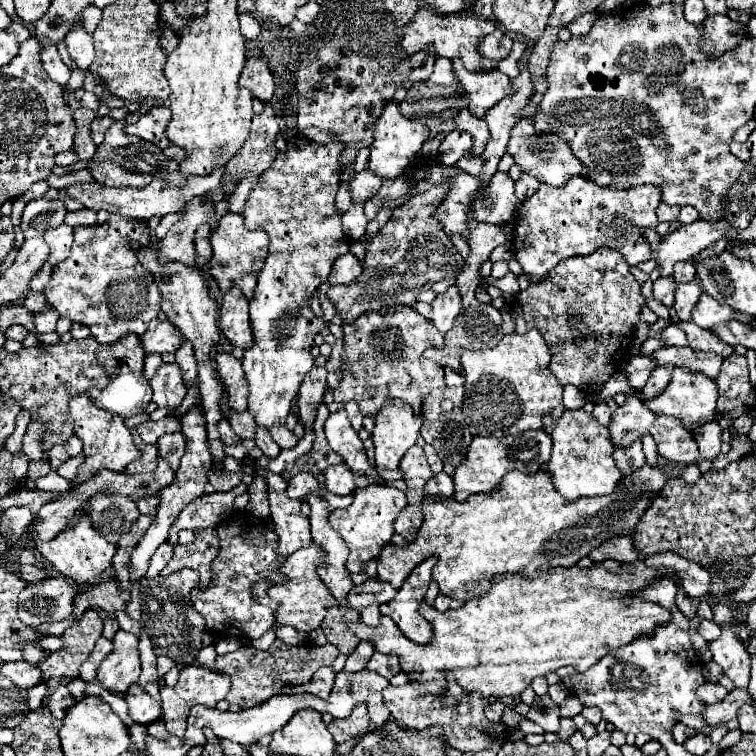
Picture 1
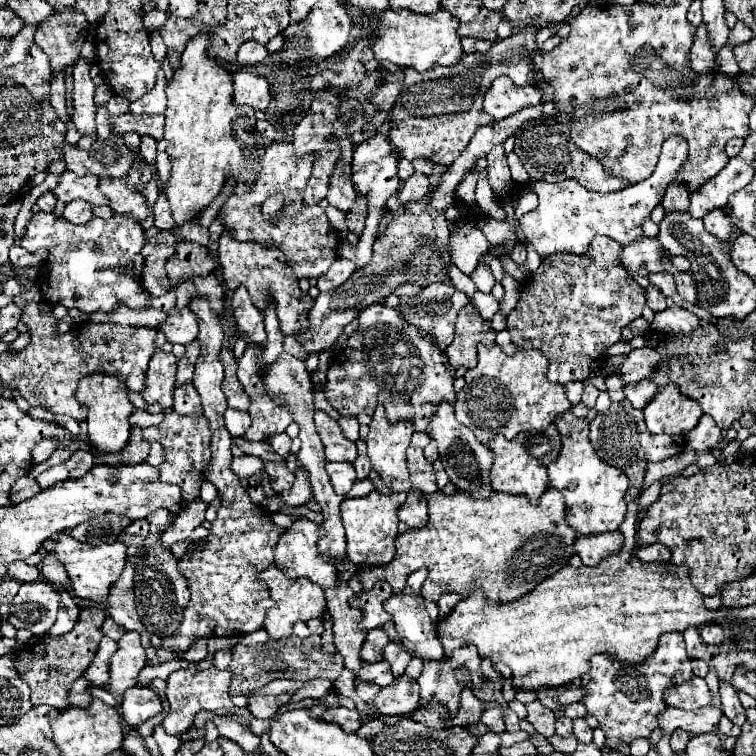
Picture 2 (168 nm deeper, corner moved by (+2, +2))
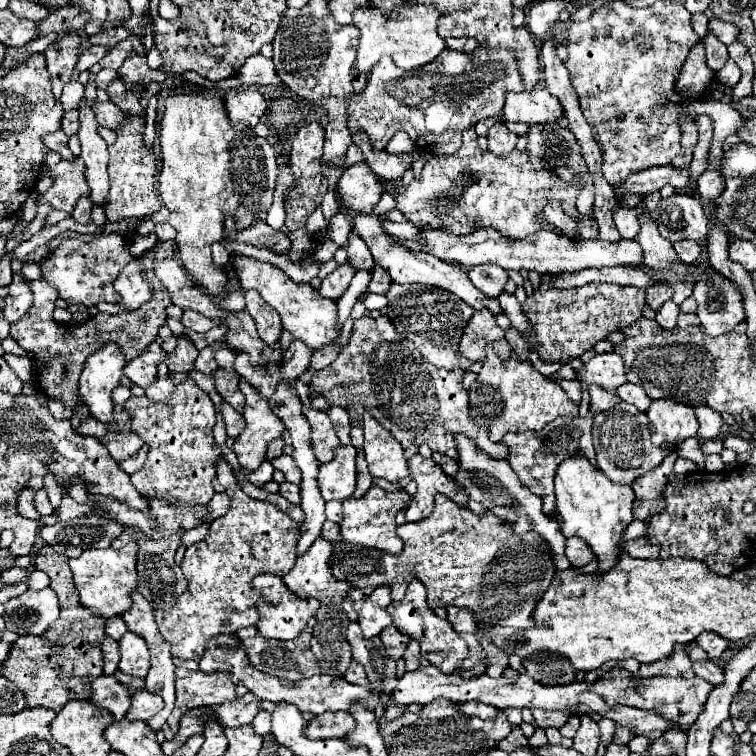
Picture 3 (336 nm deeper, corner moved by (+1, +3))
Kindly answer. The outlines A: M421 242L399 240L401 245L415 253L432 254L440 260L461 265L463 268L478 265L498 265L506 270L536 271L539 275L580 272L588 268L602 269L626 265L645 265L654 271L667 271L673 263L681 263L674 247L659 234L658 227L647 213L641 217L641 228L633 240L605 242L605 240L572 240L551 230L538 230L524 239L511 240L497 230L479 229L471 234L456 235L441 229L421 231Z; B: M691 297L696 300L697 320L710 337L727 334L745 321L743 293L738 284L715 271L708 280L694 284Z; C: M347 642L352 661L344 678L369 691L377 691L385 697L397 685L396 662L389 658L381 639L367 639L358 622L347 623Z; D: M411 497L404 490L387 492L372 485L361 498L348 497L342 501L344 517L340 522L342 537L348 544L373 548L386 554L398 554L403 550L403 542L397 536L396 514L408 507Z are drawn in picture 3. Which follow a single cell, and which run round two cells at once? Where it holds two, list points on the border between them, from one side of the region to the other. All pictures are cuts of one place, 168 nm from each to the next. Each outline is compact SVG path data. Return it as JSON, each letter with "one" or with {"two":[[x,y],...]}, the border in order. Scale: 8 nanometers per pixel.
{"A":{"two":[[634,239],[642,250],[642,264]]},"B":"one","C":{"two":[[352,661],[356,661],[363,668],[369,688]]},"D":"one"}

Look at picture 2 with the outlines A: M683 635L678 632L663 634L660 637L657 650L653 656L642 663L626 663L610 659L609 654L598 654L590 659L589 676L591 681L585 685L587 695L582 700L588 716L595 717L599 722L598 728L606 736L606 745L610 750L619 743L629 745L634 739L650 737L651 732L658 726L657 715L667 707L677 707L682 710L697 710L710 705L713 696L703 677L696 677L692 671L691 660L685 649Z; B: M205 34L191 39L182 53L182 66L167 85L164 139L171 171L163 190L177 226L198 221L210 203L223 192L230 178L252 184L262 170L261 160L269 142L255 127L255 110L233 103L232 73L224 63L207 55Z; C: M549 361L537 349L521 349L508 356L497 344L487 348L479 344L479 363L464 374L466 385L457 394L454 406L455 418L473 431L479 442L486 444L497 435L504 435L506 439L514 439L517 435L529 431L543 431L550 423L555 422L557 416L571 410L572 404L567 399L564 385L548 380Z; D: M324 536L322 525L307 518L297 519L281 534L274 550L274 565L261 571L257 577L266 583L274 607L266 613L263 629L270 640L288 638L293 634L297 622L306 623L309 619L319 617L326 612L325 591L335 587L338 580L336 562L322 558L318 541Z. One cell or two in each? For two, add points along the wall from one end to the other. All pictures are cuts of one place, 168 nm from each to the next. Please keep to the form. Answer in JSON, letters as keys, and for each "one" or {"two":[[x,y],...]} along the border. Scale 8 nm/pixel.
{"A":{"two":[[693,676],[680,683],[671,684],[664,691],[662,700],[668,706]]},"B":"one","C":"one","D":{"two":[[274,565],[289,578],[305,577],[320,586],[324,591]]}}

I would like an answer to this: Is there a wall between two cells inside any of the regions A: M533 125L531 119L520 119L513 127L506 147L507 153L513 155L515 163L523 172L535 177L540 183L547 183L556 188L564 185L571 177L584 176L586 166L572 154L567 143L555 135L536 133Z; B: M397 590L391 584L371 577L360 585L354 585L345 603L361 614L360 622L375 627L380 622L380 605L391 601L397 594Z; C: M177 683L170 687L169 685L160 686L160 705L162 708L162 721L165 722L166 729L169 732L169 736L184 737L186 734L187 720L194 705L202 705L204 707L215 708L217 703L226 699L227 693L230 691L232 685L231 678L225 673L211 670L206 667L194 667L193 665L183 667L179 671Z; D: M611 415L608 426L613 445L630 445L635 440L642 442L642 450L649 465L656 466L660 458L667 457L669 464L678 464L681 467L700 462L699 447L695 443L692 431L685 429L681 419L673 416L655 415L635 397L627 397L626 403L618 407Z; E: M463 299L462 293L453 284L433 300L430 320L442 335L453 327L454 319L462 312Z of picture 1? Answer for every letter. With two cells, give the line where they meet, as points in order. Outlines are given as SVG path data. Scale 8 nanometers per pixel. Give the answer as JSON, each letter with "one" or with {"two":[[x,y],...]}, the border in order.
{"A":"one","B":"one","C":"one","D":{"two":[[640,440],[649,433],[656,444],[659,458]]},"E":"one"}

